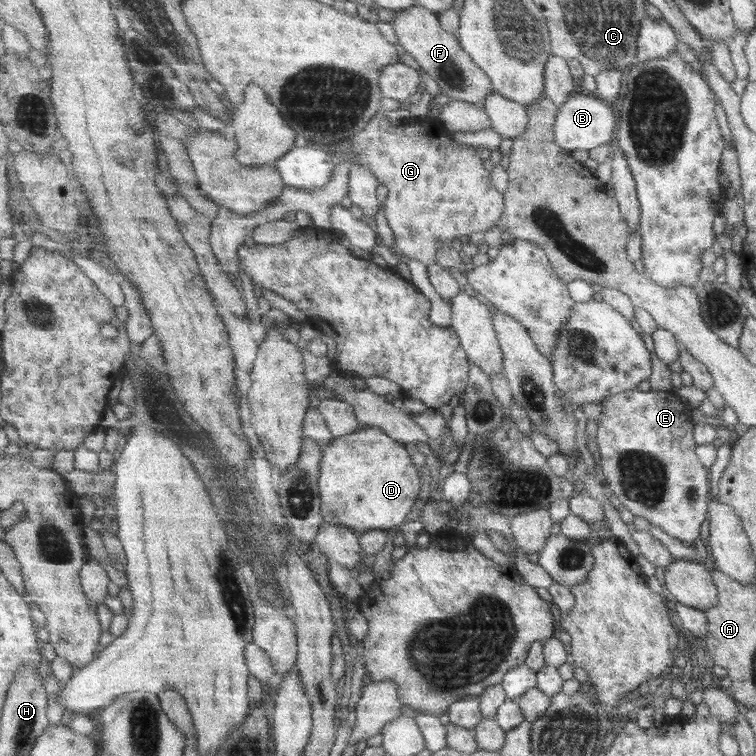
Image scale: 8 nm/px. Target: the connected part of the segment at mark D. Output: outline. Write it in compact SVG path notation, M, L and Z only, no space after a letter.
M364 426L357 432L334 438L322 449L319 486L322 500L321 510L325 521L351 527L359 535L371 529L394 533L408 521L407 516L417 496L421 494L421 478L419 478L420 468L413 464L413 458L405 450L403 443L380 428Z

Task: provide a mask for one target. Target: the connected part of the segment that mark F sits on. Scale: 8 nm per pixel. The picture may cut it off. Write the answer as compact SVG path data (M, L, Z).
M419 4L397 11L392 25L398 34L400 44L418 62L421 71L430 75L440 87L441 93L450 99L464 100L482 106L494 92L490 76L462 47L458 35L447 32L439 20L438 12Z

